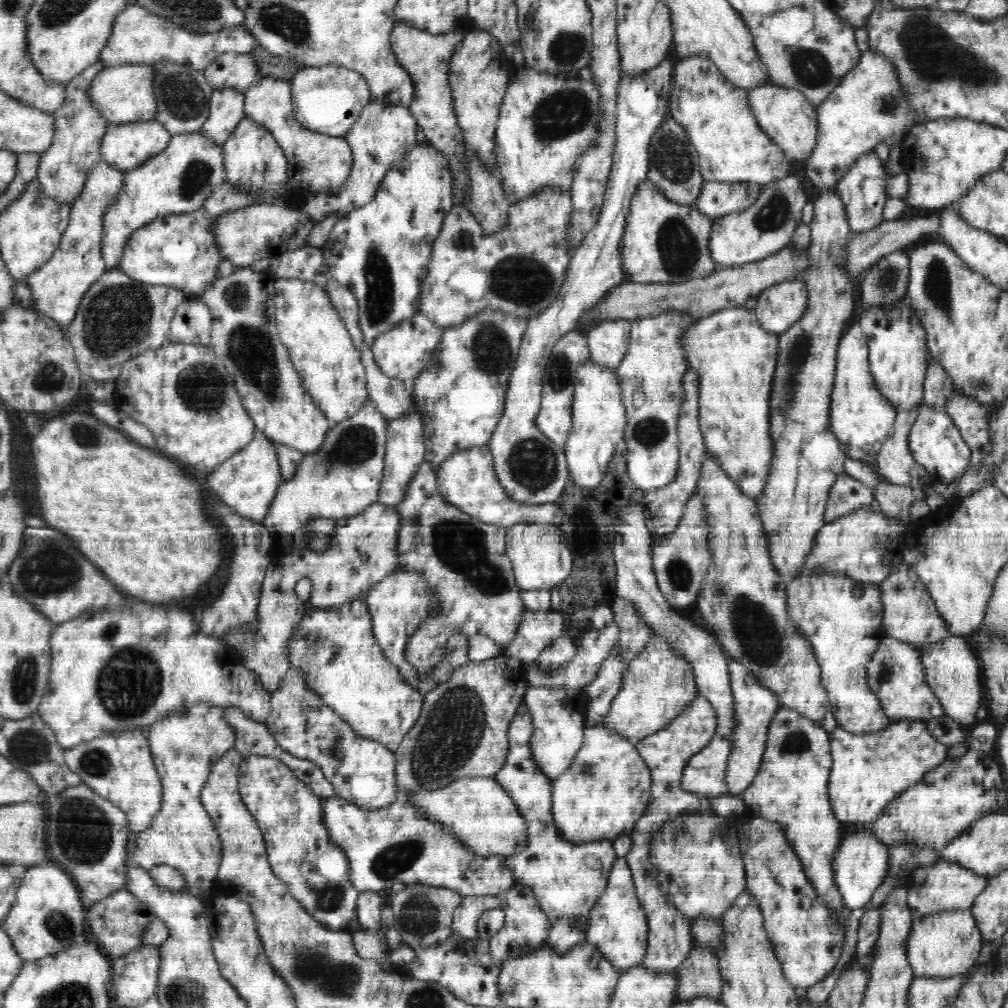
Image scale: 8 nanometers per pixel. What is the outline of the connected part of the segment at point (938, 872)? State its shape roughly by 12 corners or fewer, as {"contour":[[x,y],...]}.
{"contour":[[941,858],[910,874],[913,919],[971,909],[988,886]]}

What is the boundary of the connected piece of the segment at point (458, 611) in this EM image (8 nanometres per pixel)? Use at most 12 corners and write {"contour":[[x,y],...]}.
{"contour":[[424,460],[398,566],[438,610],[406,645],[427,675],[454,634],[516,639],[525,606],[506,527],[446,503]]}

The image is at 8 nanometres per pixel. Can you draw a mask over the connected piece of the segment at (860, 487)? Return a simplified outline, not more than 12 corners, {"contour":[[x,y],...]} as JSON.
{"contour":[[843,472],[832,485],[824,520],[873,508],[873,489]]}

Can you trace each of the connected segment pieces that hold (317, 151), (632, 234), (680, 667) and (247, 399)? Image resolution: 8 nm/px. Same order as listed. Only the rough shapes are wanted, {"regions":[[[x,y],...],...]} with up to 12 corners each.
{"regions":[[[259,78],[244,115],[266,127],[303,194],[336,194],[348,141],[305,129],[289,80]],[[648,179],[628,208],[621,253],[636,283],[718,270],[713,219]],[[651,636],[602,723],[638,744],[697,695],[684,655]],[[238,267],[199,300],[259,433],[304,454],[332,425],[273,321],[275,277]]]}

